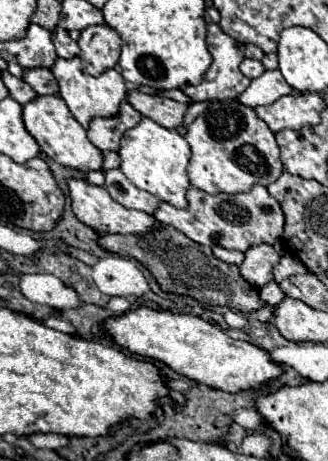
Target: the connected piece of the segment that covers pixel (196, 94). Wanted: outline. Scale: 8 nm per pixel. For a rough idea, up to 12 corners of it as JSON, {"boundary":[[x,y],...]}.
{"boundary":[[209,25],[211,67],[183,93],[193,101],[235,101],[249,87],[239,71],[245,45]]}

